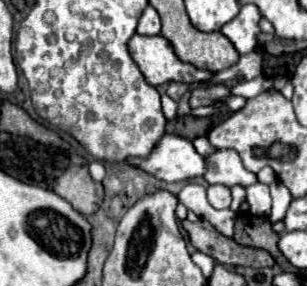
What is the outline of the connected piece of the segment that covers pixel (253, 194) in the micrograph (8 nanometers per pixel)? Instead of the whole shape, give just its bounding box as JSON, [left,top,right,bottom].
[247,184,271,218]

